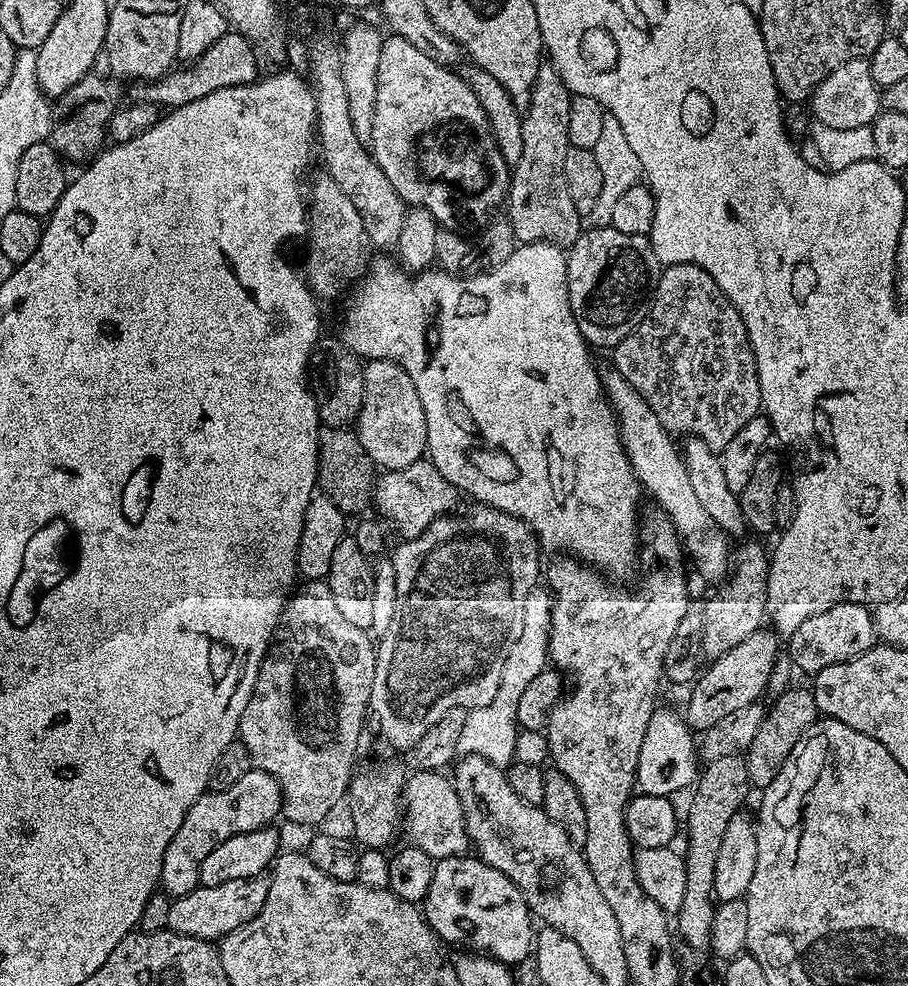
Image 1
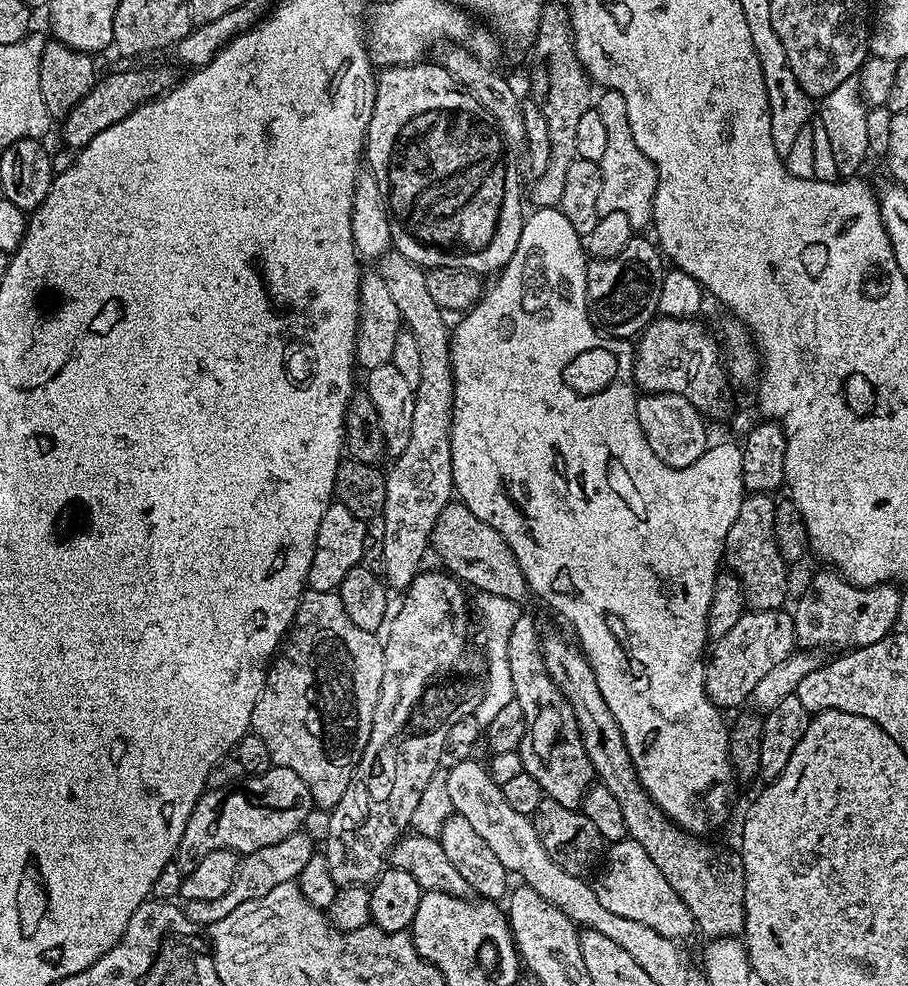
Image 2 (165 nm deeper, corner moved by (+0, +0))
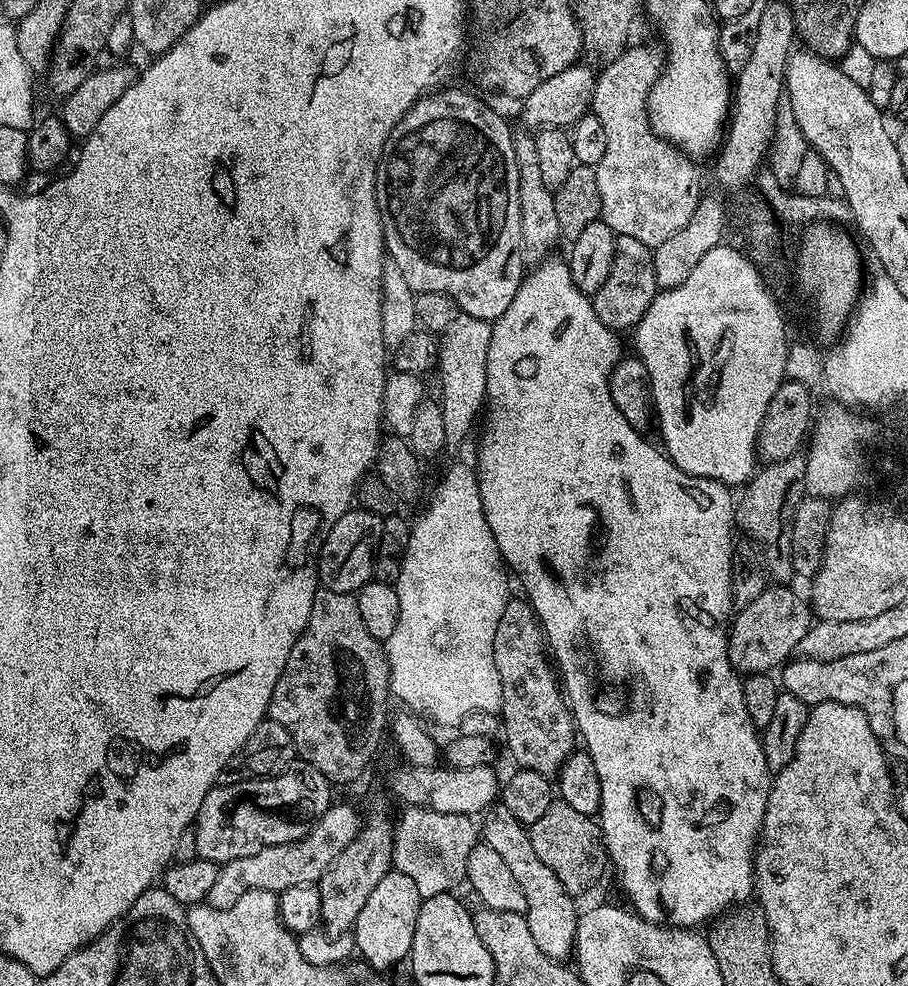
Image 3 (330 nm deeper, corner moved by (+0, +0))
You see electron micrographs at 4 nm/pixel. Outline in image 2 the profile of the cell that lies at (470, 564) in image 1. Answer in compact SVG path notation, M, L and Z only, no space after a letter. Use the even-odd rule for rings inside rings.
M421 571L419 576L415 576L415 578L412 579L411 586L403 593L404 601L401 602L400 609L398 609L397 612L395 609L394 615L387 625L386 633L388 632L388 640L386 636L386 639L383 641L384 673L382 674L382 690L378 694L378 706L374 710L374 722L370 730L370 742L366 742L362 758L358 762L358 766L350 778L350 786L346 786L346 794L342 794L340 801L338 801L327 813L328 833L324 836L322 854L328 860L330 874L334 874L334 882L338 886L347 886L350 884L368 886L384 871L386 861L389 859L391 850L396 844L396 841L409 831L411 816L414 814L414 810L417 809L418 802L421 801L423 790L426 789L427 783L430 782L434 774L441 767L439 764L440 759L444 756L444 748L447 749L449 747L449 730L451 730L451 727L454 726L463 715L475 713L476 707L480 704L480 695L482 692L481 685L476 685L472 680L460 680L460 672L464 672L468 668L468 660L464 657L468 652L468 608L470 612L470 596L468 600L467 594L469 595L465 585L447 571Z

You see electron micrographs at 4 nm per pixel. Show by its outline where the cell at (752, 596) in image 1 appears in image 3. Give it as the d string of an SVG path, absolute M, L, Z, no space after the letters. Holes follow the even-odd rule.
M797 454L782 462L764 464L748 481L743 489L744 497L739 497L734 508L734 520L744 531L747 539L755 542L764 553L764 561L768 567L768 575L773 581L788 582L793 579L792 546L786 529L789 527L794 506L799 504L806 495L804 479L806 478L807 459Z

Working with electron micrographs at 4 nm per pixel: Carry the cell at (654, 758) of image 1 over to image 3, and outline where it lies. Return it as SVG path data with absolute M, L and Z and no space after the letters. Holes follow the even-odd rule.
M545 258L535 265L536 268L527 273L520 282L520 289L514 294L514 302L492 324L492 337L490 338L489 357L486 358L486 413L488 417L484 420L484 433L480 436L480 449L476 452L474 467L479 475L482 506L485 510L485 518L489 522L490 530L493 532L494 542L500 551L501 561L510 569L511 575L520 579L520 584L524 587L523 595L526 597L531 611L534 613L541 629L543 639L550 649L551 655L556 655L555 663L558 665L559 675L562 677L562 688L566 693L569 708L572 710L572 718L576 725L576 731L583 747L594 758L594 770L598 770L598 782L600 783L600 793L602 802L598 813L598 823L600 832L604 836L604 846L608 849L608 858L611 867L616 867L616 876L620 879L620 888L628 895L627 903L631 911L643 919L652 923L672 925L677 928L695 929L696 924L707 925L715 921L721 914L727 913L733 906L740 906L744 900L754 892L754 853L760 839L760 827L764 825L764 815L766 814L766 802L768 801L768 791L772 788L774 779L773 773L769 772L766 766L766 754L764 753L764 742L761 733L754 726L750 714L746 714L746 698L744 697L744 685L741 673L733 668L728 657L728 630L730 627L730 617L734 612L734 601L732 599L732 553L734 551L734 539L732 540L732 528L734 532L734 496L730 493L729 485L711 480L710 478L698 478L697 476L687 476L681 468L674 466L674 462L668 459L667 455L655 443L651 444L648 440L643 440L641 433L618 410L614 398L610 394L608 380L612 377L614 366L622 359L620 352L620 340L615 331L607 328L598 314L594 314L594 306L590 297L578 290L578 286L572 277L572 271L567 259L552 260Z

